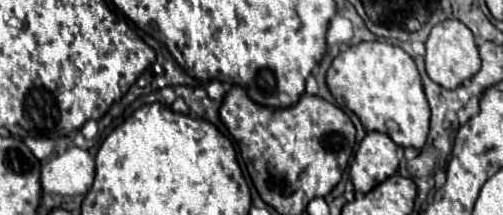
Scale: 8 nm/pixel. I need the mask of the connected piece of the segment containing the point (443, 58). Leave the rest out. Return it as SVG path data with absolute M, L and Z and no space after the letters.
M443 20L437 26L433 26L425 46L427 46L425 66L427 66L429 78L447 90L461 86L465 80L475 76L481 68L481 58L477 52L475 38L473 38L471 30L459 20Z

